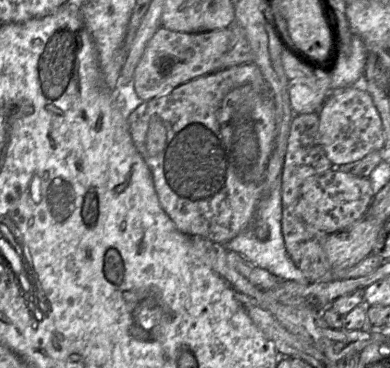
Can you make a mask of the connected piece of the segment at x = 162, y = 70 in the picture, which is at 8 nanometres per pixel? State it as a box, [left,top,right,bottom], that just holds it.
[133,27,231,102]

